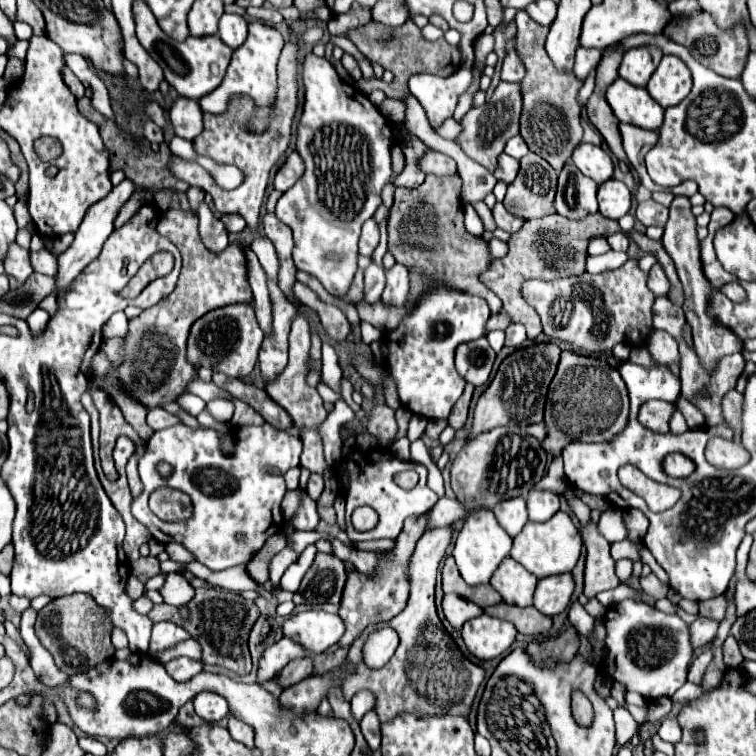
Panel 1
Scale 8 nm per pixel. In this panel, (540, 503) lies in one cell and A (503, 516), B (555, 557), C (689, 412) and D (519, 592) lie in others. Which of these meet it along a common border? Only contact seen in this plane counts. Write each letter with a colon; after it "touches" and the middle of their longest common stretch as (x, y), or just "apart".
A: touches (526, 508)
B: touches (544, 520)
C: apart
D: apart

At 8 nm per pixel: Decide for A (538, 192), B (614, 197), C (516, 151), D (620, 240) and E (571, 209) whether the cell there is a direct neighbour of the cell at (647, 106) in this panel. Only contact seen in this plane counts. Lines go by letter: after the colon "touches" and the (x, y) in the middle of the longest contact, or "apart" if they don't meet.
A: apart
B: apart
C: apart
D: apart
E: apart

